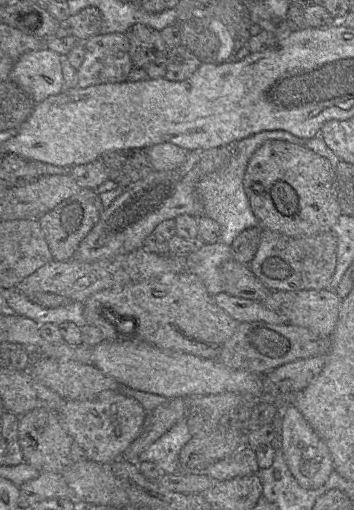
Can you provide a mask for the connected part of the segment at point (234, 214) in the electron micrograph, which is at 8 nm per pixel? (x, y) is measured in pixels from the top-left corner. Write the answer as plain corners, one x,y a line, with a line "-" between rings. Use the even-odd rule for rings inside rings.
284,130
261,131
235,142
231,147
231,157
222,168
204,176
196,186
204,214
215,220
221,228
220,241
231,245
234,239
245,229
258,226
258,220
252,212
249,200
244,191
243,181
248,162
264,142
268,140
284,140
298,145
305,145
302,138

